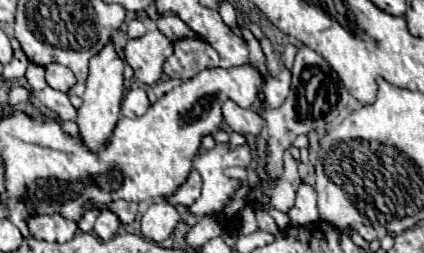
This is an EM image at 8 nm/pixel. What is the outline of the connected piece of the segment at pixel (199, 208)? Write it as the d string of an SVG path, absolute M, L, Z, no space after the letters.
M218 144L218 146L214 146L212 150L194 156L192 166L194 166L194 170L198 170L200 176L202 176L202 194L200 194L200 198L188 208L190 214L194 214L194 216L216 216L218 212L222 212L224 206L226 206L226 204L232 200L232 196L234 196L234 186L238 186L238 180L228 178L228 176L224 174L224 170L230 168L230 166L248 168L250 162L252 162L252 148L250 148L248 144L236 146L236 148L232 148L230 144Z

